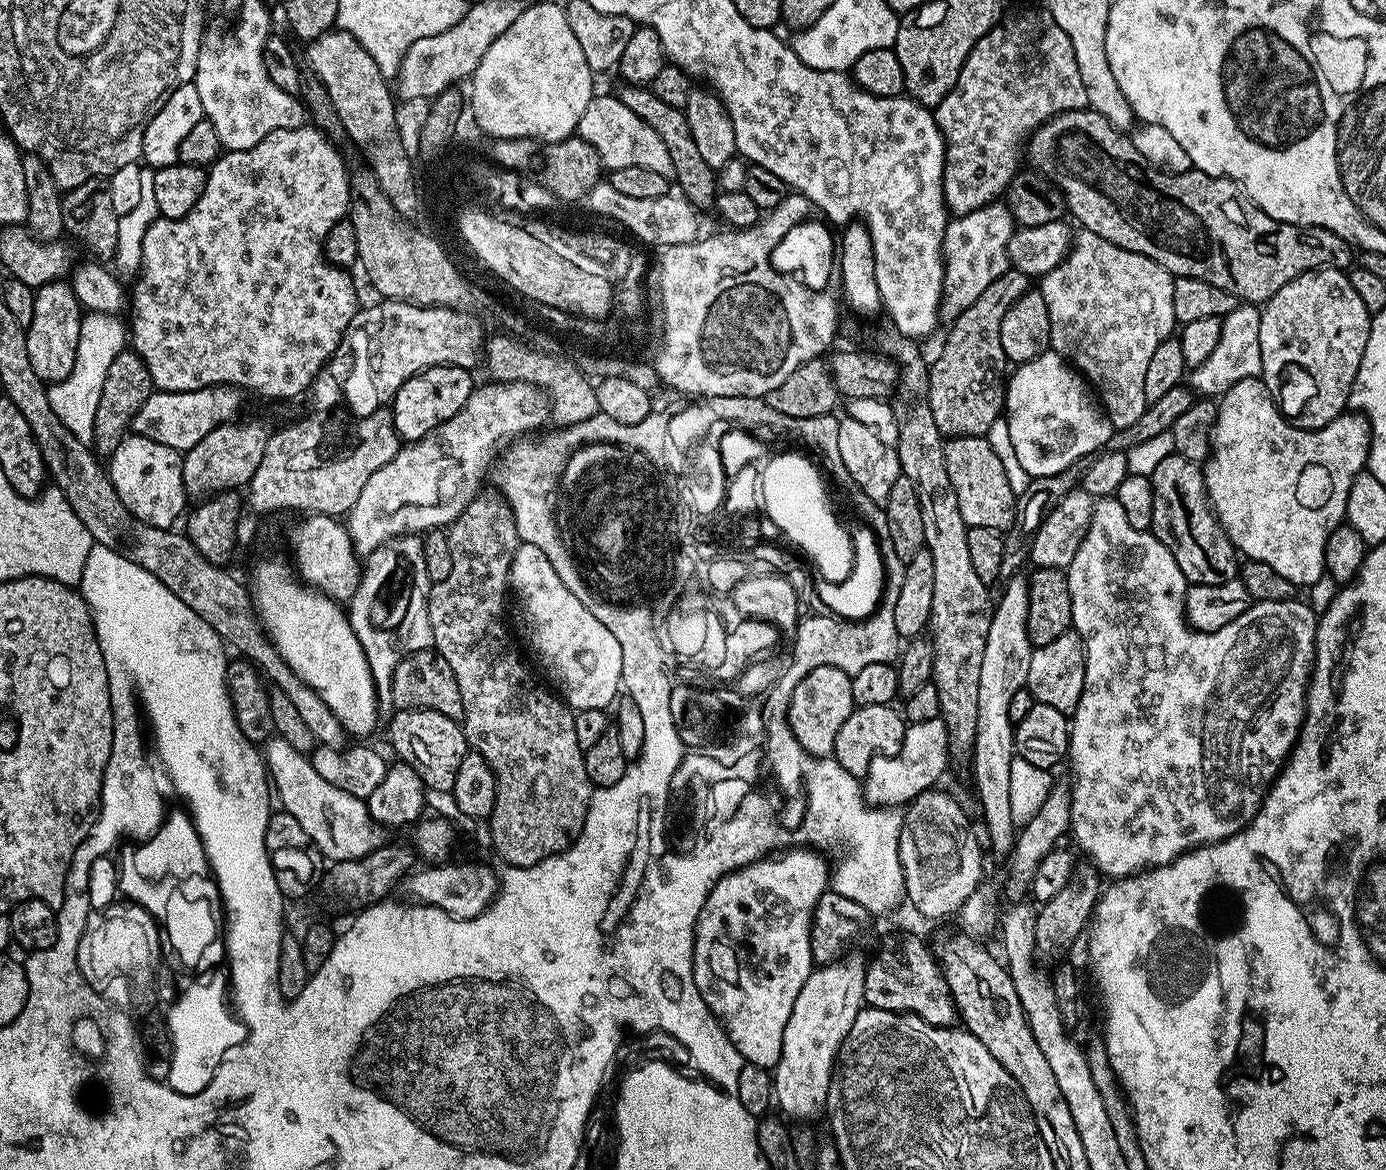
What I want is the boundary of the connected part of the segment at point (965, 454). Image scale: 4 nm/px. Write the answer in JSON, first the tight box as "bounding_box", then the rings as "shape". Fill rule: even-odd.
{"bounding_box":[945,436,1018,533],"shape":[[[953,436],[945,443],[946,470],[950,474],[950,483],[954,485],[954,494],[958,494],[958,510],[962,510],[962,518],[969,528],[986,526],[986,530],[998,530],[1007,533],[1016,520],[1018,493],[1010,490],[1010,478],[1006,478],[1006,470],[998,454],[994,454],[994,446],[990,446],[987,436]]]}

